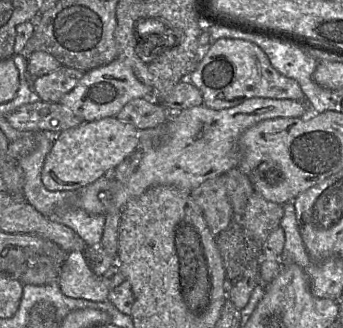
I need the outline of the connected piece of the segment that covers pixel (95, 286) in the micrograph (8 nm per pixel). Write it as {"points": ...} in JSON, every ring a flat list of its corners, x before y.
{"points":[[71,251,67,252,57,282,66,297,104,302,109,290,100,278,90,269,87,252]]}

